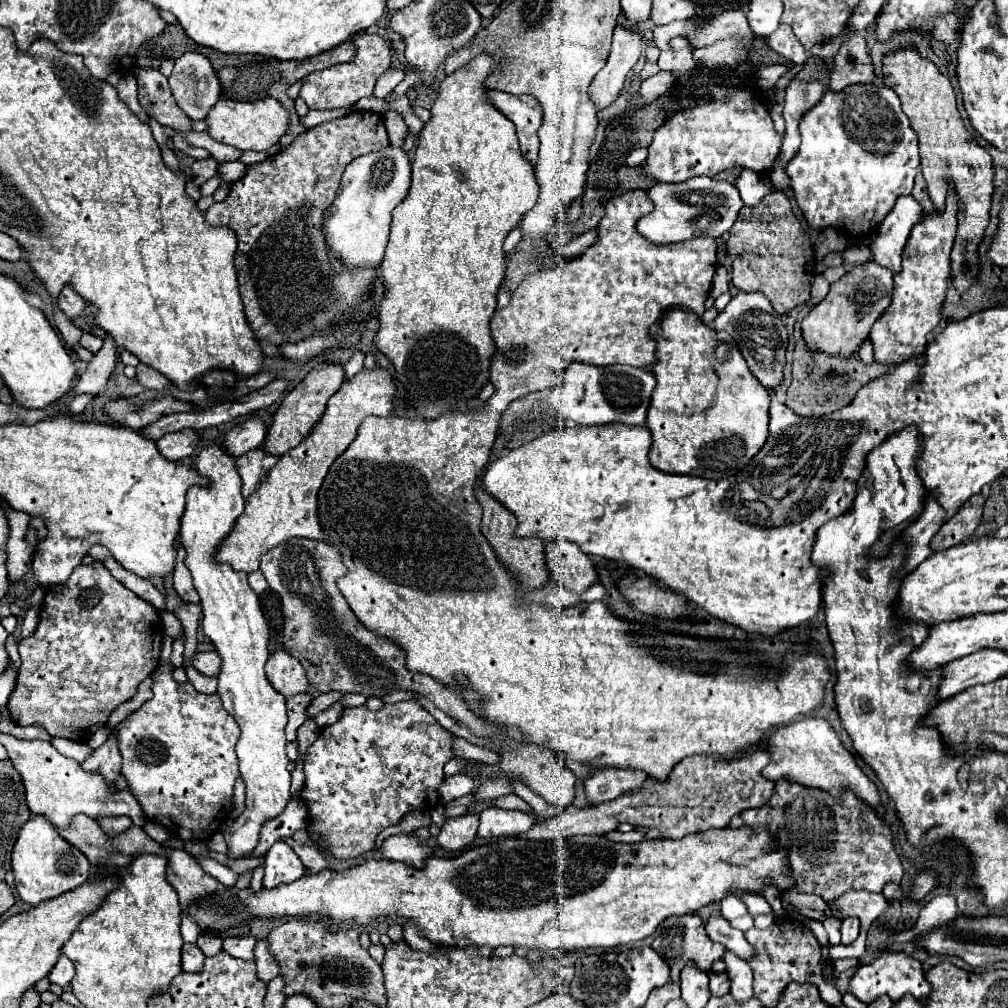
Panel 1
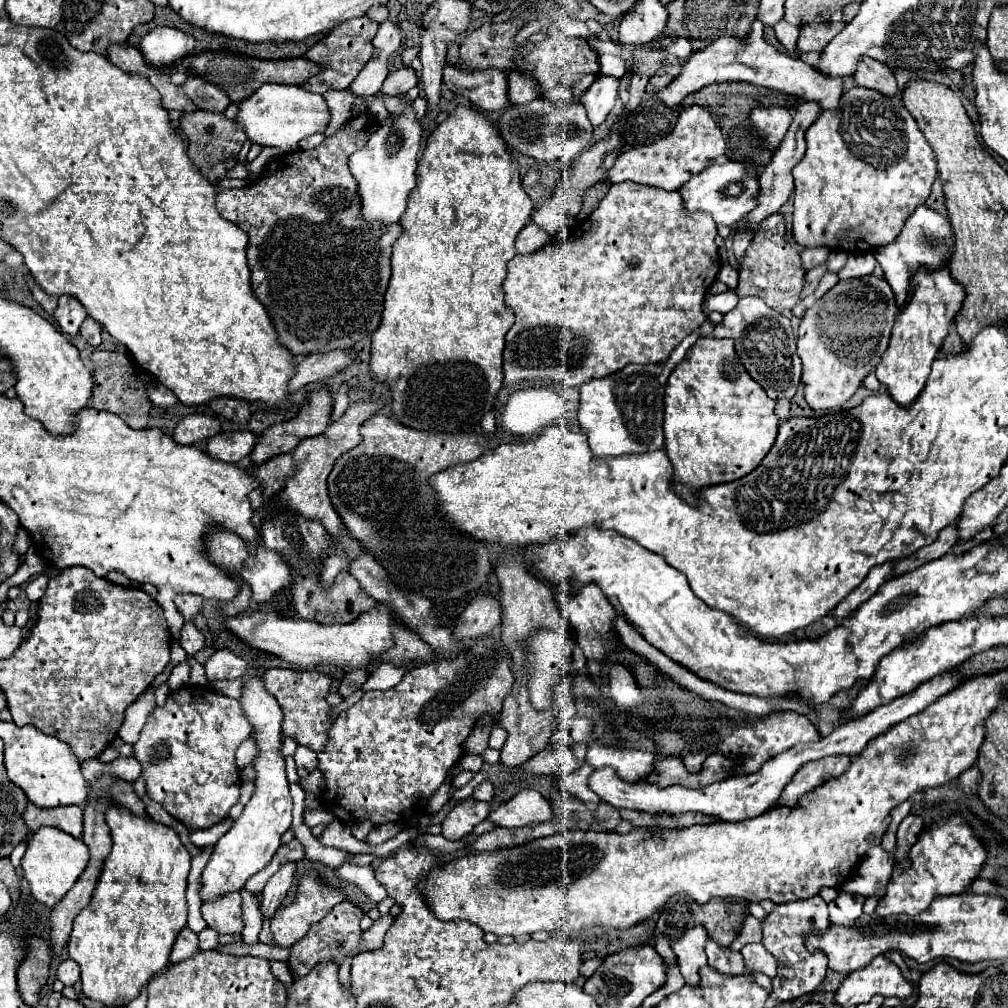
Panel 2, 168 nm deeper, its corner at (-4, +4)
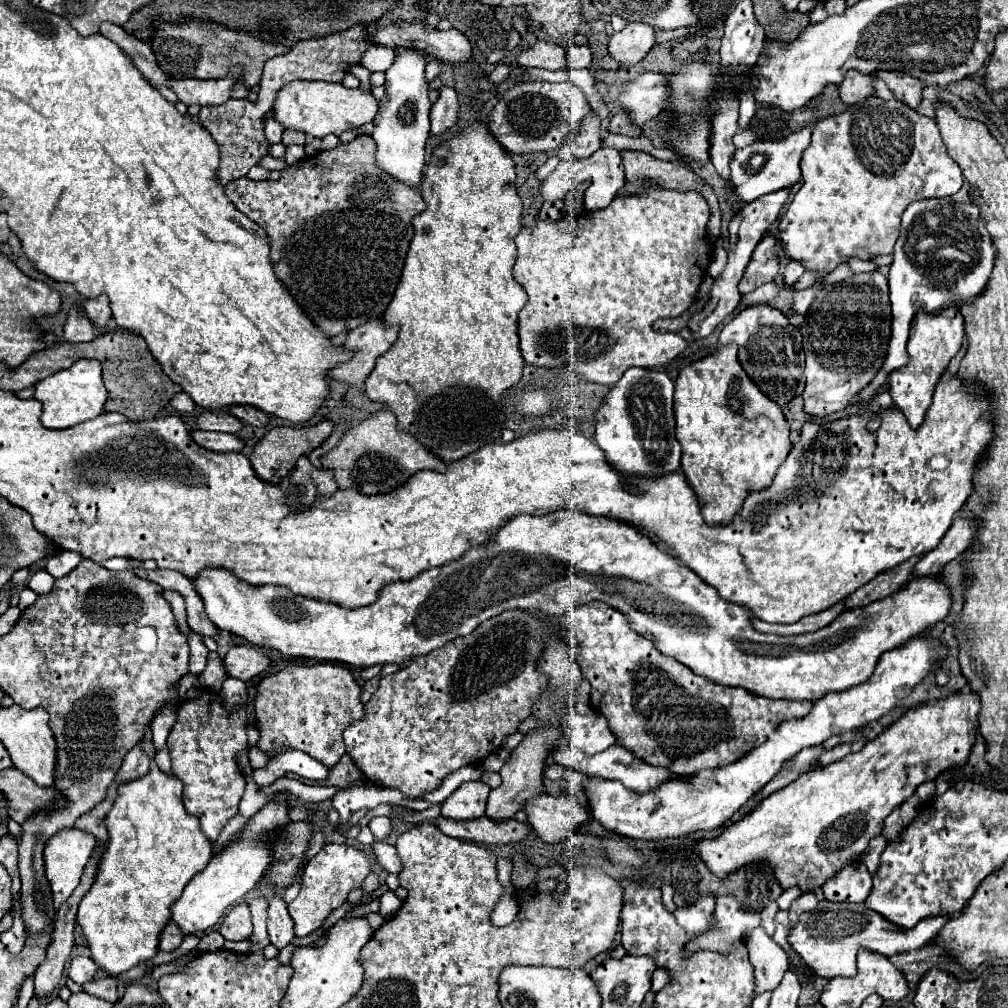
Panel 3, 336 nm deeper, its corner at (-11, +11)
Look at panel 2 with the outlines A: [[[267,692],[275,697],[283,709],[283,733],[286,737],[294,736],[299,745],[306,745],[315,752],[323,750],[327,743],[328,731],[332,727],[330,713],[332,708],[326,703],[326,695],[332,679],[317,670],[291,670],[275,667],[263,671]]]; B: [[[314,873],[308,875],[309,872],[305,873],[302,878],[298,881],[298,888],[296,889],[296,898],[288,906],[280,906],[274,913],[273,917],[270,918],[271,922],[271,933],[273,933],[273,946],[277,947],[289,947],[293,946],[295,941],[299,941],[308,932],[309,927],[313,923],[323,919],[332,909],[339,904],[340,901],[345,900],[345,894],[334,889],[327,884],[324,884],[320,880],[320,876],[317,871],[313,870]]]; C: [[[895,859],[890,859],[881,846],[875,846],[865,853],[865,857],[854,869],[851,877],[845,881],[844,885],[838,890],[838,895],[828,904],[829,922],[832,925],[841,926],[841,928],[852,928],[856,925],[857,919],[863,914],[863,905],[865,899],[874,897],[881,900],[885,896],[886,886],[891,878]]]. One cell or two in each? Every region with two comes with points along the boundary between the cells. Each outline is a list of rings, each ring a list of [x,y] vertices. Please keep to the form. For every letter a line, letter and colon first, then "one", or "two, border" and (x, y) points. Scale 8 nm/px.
A: one
B: one
C: two, border (839, 890), (850, 895), (859, 895), (864, 899)

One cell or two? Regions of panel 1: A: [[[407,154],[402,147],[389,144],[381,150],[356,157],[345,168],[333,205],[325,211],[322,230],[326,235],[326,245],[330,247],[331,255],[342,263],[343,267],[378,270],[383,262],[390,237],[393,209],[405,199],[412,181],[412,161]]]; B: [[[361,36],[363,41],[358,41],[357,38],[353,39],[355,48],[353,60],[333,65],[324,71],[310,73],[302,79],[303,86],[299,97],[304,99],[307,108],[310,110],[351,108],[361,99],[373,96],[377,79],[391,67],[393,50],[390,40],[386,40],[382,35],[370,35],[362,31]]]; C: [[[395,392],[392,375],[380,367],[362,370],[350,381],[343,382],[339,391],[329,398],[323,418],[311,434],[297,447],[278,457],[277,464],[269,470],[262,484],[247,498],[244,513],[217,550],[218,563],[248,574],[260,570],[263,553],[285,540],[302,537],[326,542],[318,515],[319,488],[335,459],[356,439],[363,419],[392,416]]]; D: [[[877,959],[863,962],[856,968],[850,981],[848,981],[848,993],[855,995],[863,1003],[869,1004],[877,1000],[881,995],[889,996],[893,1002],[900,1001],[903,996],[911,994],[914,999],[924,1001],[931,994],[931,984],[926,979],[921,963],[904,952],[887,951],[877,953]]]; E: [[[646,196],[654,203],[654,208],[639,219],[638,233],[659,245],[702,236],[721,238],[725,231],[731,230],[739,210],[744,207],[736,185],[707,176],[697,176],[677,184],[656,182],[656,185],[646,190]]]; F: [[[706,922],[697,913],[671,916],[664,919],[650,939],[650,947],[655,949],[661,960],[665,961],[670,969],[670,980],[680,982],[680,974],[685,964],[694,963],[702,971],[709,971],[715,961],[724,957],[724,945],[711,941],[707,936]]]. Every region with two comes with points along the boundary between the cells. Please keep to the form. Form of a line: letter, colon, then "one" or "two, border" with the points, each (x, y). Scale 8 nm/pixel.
A: one
B: one
C: one
D: one
E: one
F: one

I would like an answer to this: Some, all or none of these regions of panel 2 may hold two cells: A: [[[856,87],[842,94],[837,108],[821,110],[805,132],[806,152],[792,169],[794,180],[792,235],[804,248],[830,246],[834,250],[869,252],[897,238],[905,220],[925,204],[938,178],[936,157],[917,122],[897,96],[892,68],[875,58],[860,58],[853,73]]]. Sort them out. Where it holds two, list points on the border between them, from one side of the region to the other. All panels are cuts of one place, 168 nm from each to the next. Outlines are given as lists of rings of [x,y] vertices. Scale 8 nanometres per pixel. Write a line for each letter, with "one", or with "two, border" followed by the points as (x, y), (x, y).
A: two, border (857, 86), (873, 88), (887, 96), (896, 95)

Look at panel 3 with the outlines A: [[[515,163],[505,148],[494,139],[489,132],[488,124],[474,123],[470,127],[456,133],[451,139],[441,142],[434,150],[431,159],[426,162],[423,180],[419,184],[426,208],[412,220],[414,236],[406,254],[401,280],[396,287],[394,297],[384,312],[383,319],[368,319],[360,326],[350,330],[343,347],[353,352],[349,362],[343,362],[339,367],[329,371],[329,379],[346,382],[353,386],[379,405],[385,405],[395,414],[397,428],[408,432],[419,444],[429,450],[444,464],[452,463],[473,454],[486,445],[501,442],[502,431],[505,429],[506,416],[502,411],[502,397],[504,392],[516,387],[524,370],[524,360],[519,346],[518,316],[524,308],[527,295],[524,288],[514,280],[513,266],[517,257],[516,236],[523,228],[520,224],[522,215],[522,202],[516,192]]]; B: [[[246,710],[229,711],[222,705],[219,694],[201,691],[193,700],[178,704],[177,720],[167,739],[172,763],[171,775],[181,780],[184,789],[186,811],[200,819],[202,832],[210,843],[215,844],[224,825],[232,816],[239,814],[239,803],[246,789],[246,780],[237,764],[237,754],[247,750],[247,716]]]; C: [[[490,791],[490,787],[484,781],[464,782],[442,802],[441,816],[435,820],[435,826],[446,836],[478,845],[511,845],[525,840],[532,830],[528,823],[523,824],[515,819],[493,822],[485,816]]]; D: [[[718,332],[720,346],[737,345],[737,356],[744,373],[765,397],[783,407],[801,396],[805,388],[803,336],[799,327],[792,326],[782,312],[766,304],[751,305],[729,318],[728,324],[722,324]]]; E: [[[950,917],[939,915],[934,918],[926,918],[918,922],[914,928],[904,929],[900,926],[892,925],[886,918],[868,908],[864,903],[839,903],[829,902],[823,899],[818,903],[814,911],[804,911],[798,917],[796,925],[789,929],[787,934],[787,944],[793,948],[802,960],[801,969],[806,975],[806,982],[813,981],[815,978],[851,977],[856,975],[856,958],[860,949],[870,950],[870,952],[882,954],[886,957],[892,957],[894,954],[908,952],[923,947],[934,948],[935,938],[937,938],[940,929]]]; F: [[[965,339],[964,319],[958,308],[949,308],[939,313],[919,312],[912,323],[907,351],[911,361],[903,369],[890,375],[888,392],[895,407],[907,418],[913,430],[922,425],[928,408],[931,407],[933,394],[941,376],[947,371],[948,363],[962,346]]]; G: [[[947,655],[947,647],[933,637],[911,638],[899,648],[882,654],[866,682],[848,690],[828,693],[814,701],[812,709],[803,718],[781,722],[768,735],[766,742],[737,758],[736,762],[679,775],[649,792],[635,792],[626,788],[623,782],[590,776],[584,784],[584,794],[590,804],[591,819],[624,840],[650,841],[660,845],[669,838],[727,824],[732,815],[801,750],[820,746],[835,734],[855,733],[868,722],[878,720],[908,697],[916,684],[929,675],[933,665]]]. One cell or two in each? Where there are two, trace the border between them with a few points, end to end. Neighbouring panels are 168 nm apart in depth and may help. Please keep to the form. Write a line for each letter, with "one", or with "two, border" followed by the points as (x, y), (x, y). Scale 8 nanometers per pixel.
A: two, border (383, 318), (386, 324), (398, 326), (397, 338), (377, 359), (363, 381), (363, 392)
B: one
C: two, border (441, 815), (452, 819), (473, 819), (484, 816)
D: one
E: one
F: one
G: one

